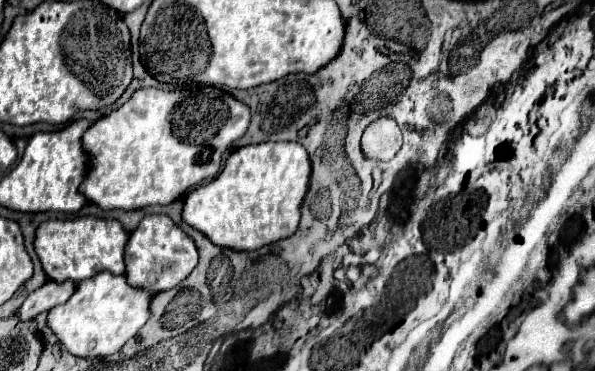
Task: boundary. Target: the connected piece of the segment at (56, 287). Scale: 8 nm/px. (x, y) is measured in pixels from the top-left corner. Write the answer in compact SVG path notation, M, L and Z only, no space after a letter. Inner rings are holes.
M48 280L44 286L40 286L38 290L34 290L32 294L26 296L26 300L22 302L22 306L18 310L20 320L34 320L40 312L48 312L50 308L66 302L74 294L74 290L76 290L76 286L70 280L66 280L62 284Z

